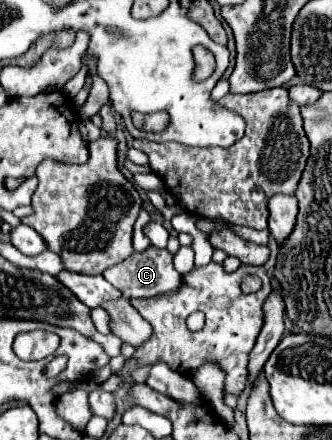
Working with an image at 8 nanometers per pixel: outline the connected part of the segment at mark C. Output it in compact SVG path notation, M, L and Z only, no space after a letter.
M150 246L144 252L134 252L122 264L116 264L116 268L112 268L108 272L108 282L114 288L118 288L120 292L124 292L124 296L128 296L128 298L154 298L158 294L166 294L166 292L176 290L182 284L182 276L174 270L172 254L168 250L160 250L160 248Z

